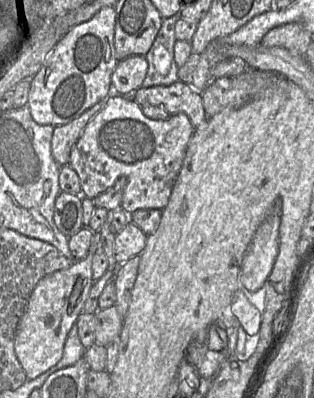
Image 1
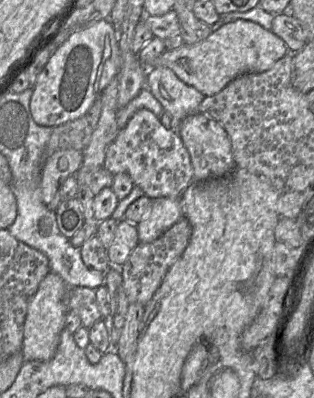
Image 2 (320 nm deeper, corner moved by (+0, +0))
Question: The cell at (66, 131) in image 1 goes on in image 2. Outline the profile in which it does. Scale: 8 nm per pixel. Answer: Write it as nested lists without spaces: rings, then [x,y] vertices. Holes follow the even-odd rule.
[[[62,149],[44,159],[40,176],[43,203],[55,211],[61,201],[60,189],[64,180],[75,175],[82,165],[83,152],[76,149]]]

